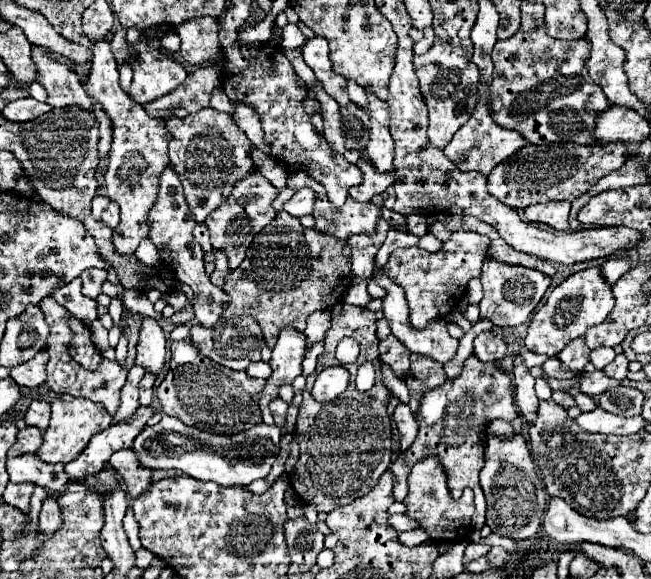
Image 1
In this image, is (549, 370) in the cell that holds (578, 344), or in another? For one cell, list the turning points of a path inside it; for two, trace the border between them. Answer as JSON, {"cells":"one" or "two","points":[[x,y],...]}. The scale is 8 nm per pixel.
{"cells":"two","points":[[556,356],[561,361],[562,367],[567,372],[579,373]]}

